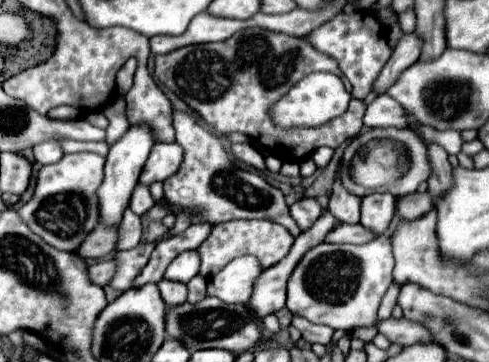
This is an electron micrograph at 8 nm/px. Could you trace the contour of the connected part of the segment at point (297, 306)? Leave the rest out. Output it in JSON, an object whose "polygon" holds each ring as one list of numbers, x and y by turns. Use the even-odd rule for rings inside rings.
{"polygon":[[386,234,376,240,354,246,354,244,320,244,312,248,292,272,288,280,286,308,314,324,326,324,332,330,354,330,362,326,376,326,392,344,414,344,418,340,434,340,430,334,414,322,404,318,378,318,378,304,392,282,394,256,392,242]]}

